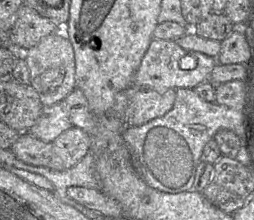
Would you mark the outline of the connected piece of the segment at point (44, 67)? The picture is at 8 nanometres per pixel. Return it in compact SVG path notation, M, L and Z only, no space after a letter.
M63 30L45 37L36 46L20 54L24 56L29 68L30 85L38 93L43 106L64 101L76 88L74 49Z

